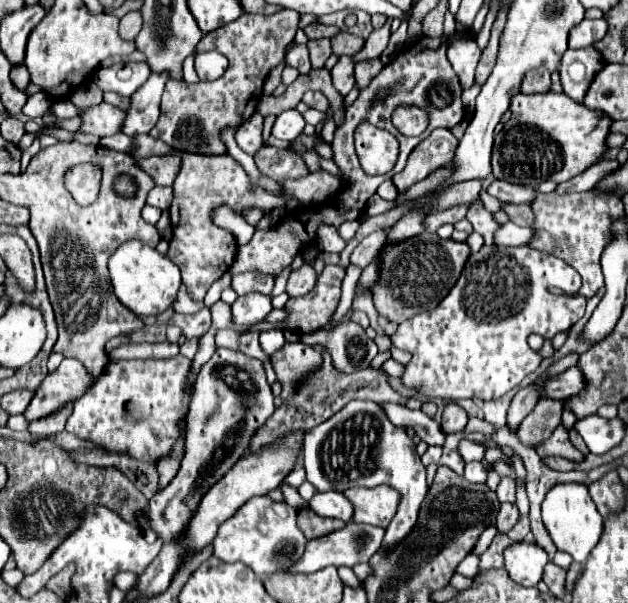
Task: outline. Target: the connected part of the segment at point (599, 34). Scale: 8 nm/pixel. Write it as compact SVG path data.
M583 20L575 26L573 32L569 32L569 48L585 48L593 42L601 40L607 32L605 20Z

